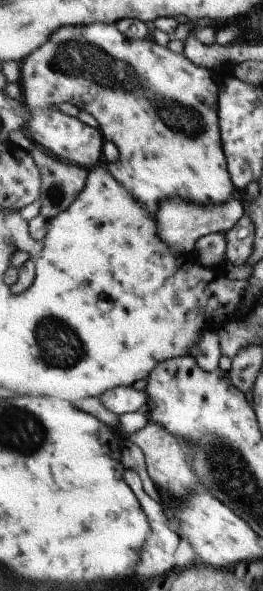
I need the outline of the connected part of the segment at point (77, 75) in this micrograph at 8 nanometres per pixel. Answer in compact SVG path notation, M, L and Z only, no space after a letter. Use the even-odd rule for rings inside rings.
M83 24L83 26L63 26L63 30L59 30L57 34L53 34L47 44L43 44L37 52L34 52L29 58L21 62L21 72L18 83L25 97L27 108L31 112L35 112L37 102L43 106L54 106L61 104L61 86L63 86L63 102L71 102L75 106L83 106L82 110L91 114L97 121L99 128L105 140L117 144L121 152L117 162L103 161L107 170L113 174L113 178L123 184L129 194L133 194L133 198L137 200L145 200L145 208L151 212L159 210L157 200L173 200L173 198L181 198L181 200L195 200L201 202L201 206L207 203L221 203L229 200L231 192L236 189L233 184L234 179L231 178L226 151L224 150L223 140L221 140L221 127L219 118L219 98L222 92L220 81L217 80L216 74L210 69L197 66L182 54L175 54L169 48L160 46L157 42L151 40L127 40L115 24Z

